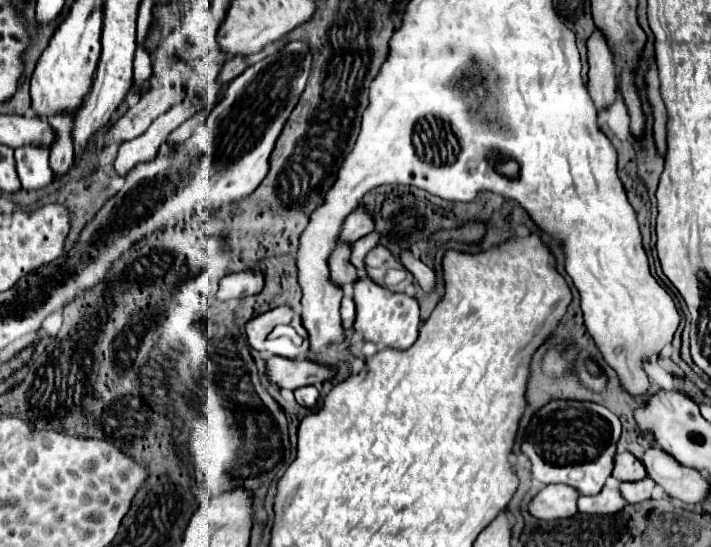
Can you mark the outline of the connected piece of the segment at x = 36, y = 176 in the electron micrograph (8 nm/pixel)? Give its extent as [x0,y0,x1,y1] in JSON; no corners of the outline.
[15,146,51,190]

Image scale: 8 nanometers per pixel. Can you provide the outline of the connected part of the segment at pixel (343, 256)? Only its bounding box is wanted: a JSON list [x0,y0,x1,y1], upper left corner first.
[327,244,357,288]

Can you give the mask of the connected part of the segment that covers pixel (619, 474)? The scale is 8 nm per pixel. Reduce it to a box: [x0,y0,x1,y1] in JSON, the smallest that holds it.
[613,452,647,482]

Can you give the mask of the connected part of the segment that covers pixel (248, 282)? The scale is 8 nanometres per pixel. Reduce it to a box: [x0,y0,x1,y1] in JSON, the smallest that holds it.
[217,272,263,300]

